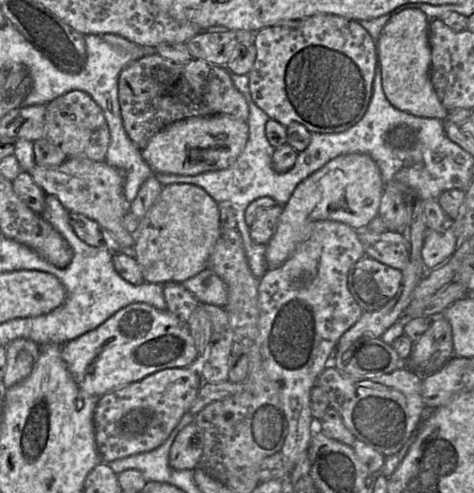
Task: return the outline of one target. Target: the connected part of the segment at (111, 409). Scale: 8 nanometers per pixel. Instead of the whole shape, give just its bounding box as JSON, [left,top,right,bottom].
[93,368,204,464]

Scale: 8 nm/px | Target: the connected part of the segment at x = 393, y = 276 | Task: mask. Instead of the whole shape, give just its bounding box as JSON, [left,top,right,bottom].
[348,256,402,312]

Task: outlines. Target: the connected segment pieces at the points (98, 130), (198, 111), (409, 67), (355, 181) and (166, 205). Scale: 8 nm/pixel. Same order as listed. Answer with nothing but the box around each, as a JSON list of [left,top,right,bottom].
[[44,90,110,161],[118,54,248,150],[377,8,449,120],[267,153,384,269],[132,184,221,283]]

